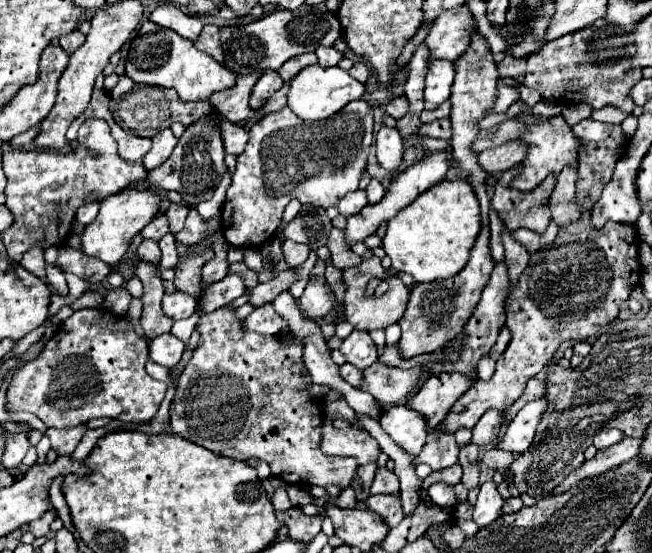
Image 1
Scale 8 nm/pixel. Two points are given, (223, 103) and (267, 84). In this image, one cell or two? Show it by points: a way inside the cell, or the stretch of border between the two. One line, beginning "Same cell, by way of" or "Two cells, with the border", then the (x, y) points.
Two cells, with the border (254, 111), (249, 106), (249, 100), (253, 86), (261, 77), (261, 73)

